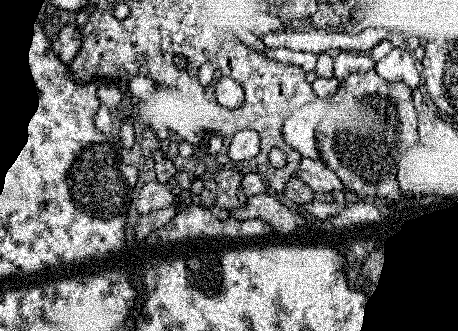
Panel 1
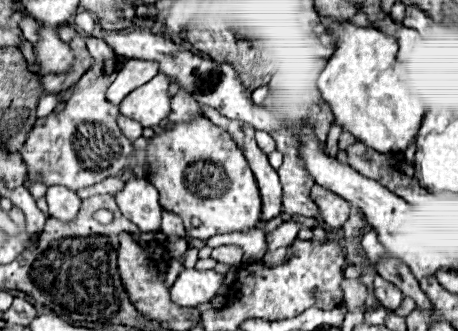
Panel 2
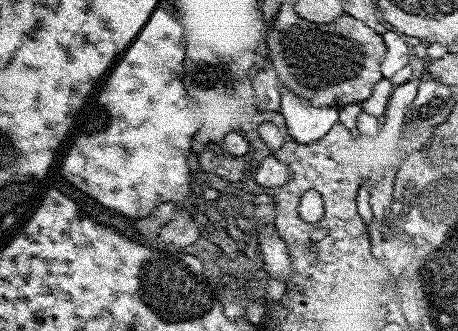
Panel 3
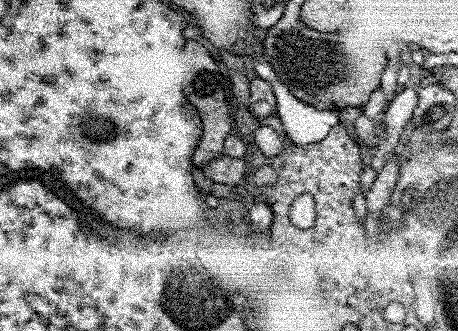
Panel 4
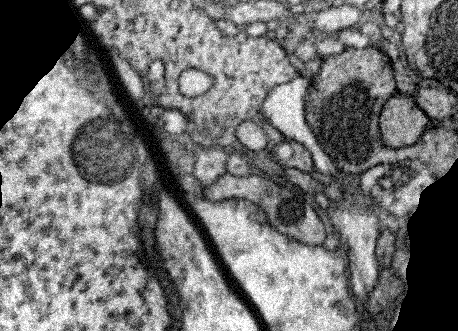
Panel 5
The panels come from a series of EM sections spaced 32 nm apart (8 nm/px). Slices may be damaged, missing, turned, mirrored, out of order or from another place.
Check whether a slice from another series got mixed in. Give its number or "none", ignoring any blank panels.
2

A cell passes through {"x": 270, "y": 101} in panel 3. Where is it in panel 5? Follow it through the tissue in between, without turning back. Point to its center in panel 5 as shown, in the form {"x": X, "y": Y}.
{"x": 300, "y": 159}

